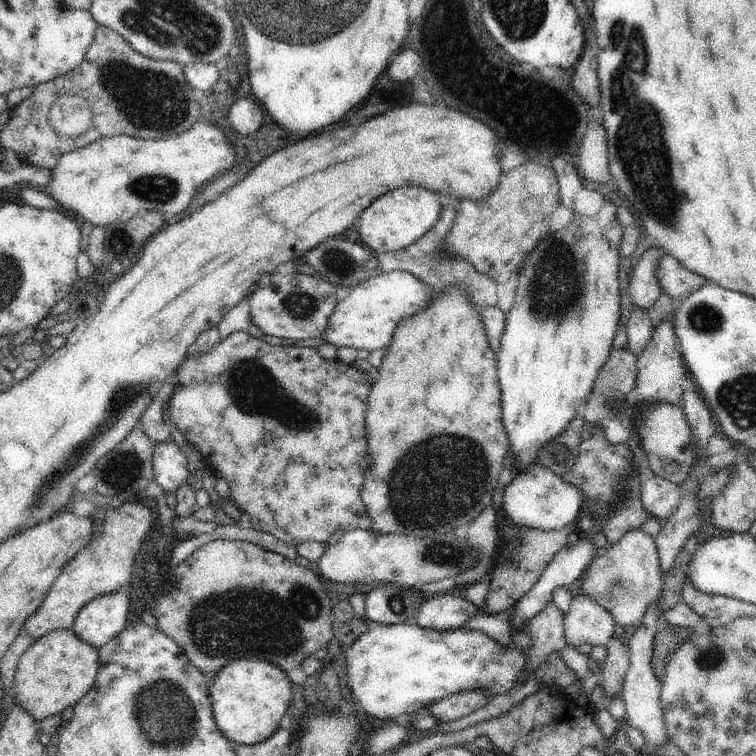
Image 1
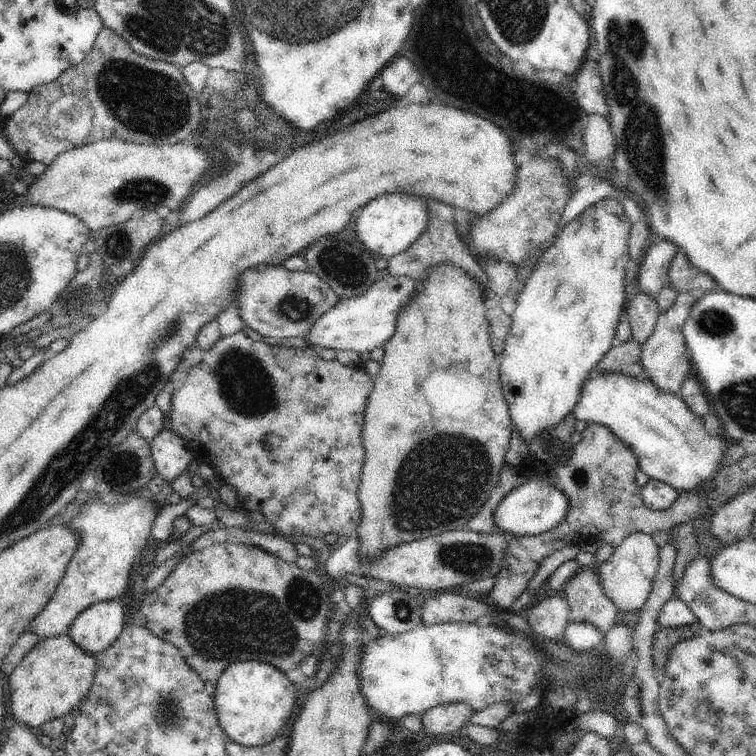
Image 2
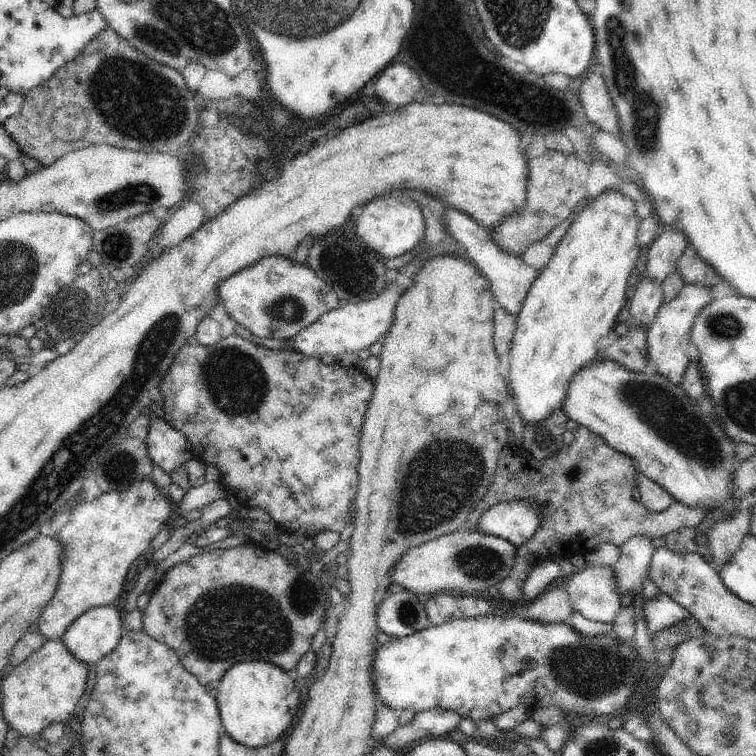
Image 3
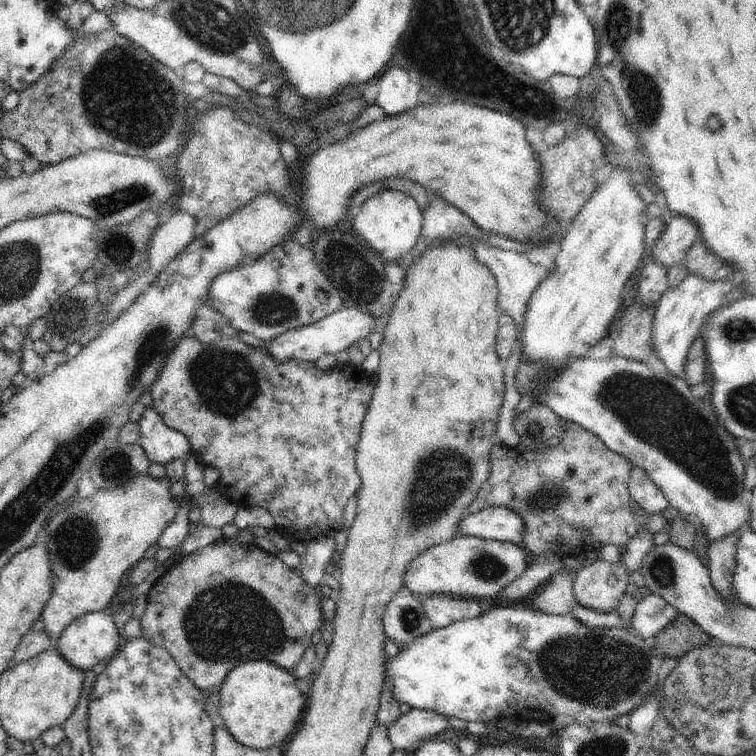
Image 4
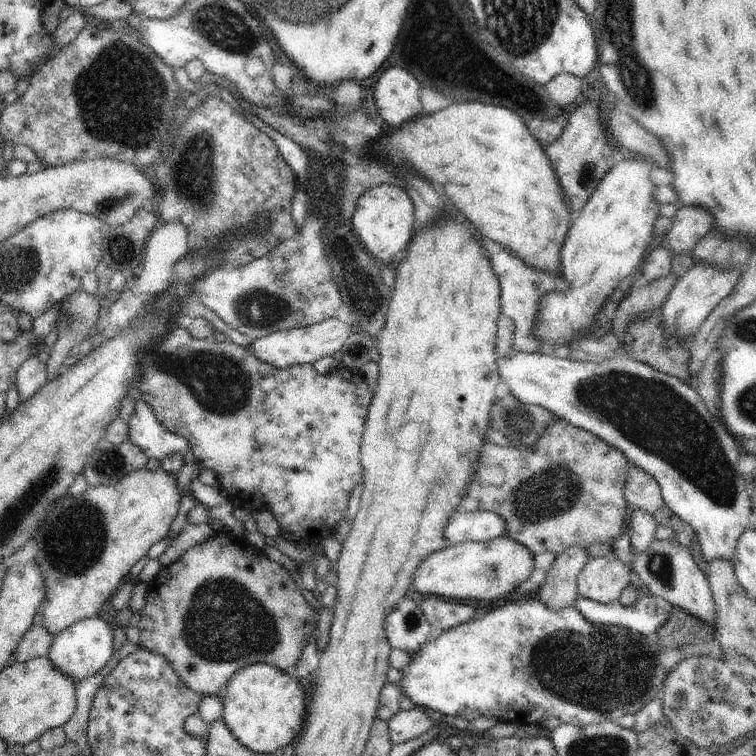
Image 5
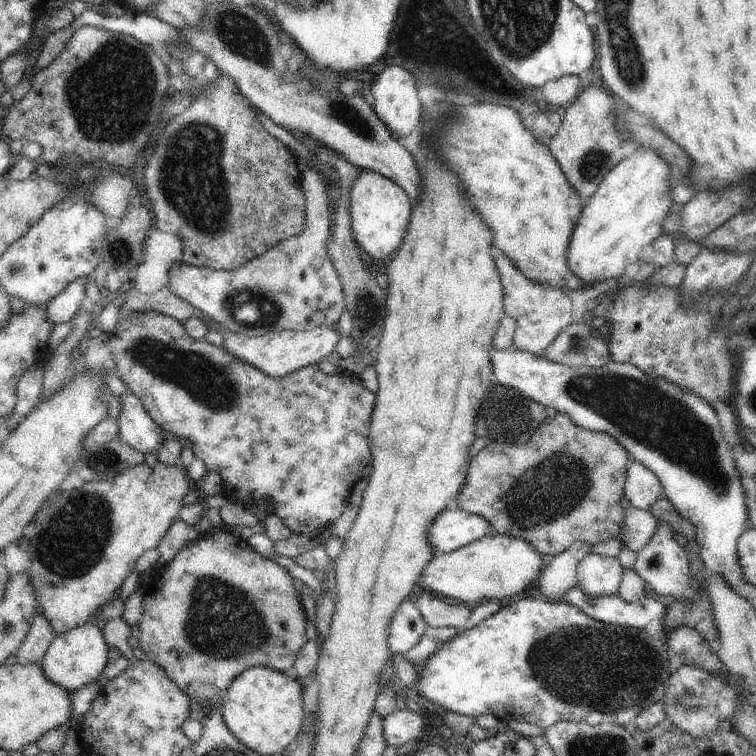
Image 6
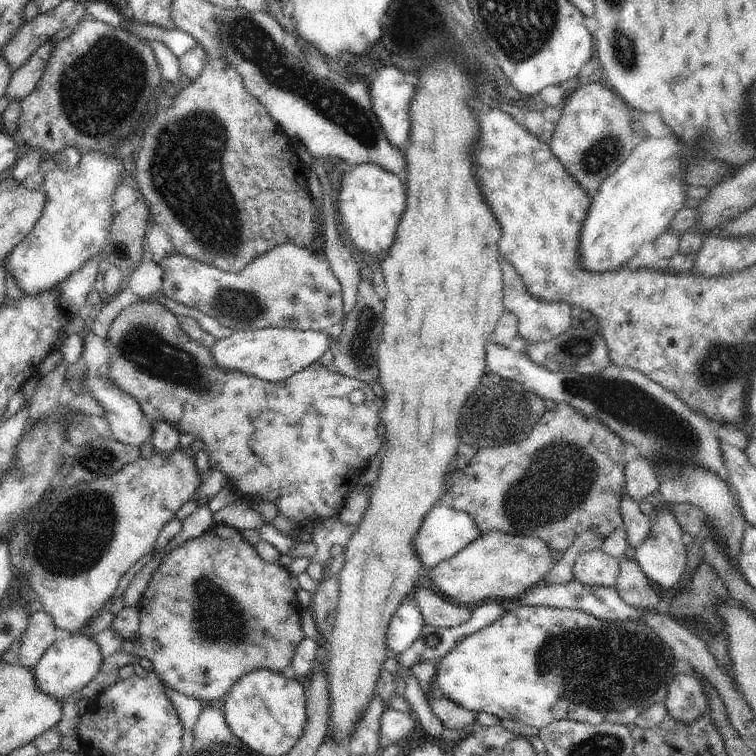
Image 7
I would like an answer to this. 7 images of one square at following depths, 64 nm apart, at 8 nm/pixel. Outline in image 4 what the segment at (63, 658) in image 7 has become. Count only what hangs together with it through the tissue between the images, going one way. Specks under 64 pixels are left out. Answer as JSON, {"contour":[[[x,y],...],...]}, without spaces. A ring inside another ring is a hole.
{"contour":[[[100,611],[84,614],[83,617],[72,622],[53,645],[60,651],[62,658],[68,664],[72,664],[74,668],[82,670],[82,672],[90,672],[100,662],[110,660],[114,652],[118,650],[118,646],[120,646],[120,639],[121,636],[118,634],[113,617]]]}

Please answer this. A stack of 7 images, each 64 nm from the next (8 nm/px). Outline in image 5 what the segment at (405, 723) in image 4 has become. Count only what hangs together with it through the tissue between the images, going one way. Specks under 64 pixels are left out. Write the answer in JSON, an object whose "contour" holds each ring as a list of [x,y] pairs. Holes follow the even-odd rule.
{"contour":[[[409,709],[399,710],[386,721],[388,724],[388,736],[392,746],[410,742],[414,738],[420,738],[424,732],[437,725],[437,721],[432,720],[424,710]]]}

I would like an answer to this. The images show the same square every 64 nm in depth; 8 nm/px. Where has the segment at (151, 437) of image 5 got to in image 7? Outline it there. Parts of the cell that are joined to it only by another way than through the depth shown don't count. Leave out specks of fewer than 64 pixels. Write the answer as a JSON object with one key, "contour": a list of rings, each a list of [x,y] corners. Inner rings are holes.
{"contour":[[[86,374],[82,386],[103,408],[112,439],[138,448],[150,440],[152,425],[132,396],[120,392],[114,384],[99,376]]]}

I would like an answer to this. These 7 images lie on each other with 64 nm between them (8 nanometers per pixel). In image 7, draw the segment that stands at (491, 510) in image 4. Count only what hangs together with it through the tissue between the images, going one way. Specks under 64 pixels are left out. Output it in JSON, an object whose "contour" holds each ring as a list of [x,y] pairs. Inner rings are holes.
{"contour":[[[434,506],[436,510],[432,510],[432,514],[426,516],[426,520],[420,524],[416,536],[414,536],[414,548],[418,552],[418,556],[422,558],[422,566],[425,571],[432,570],[434,566],[438,566],[444,560],[454,558],[460,550],[476,540],[481,535],[480,527],[476,526],[476,521],[467,512],[457,511],[454,507],[449,508],[442,506]]]}

